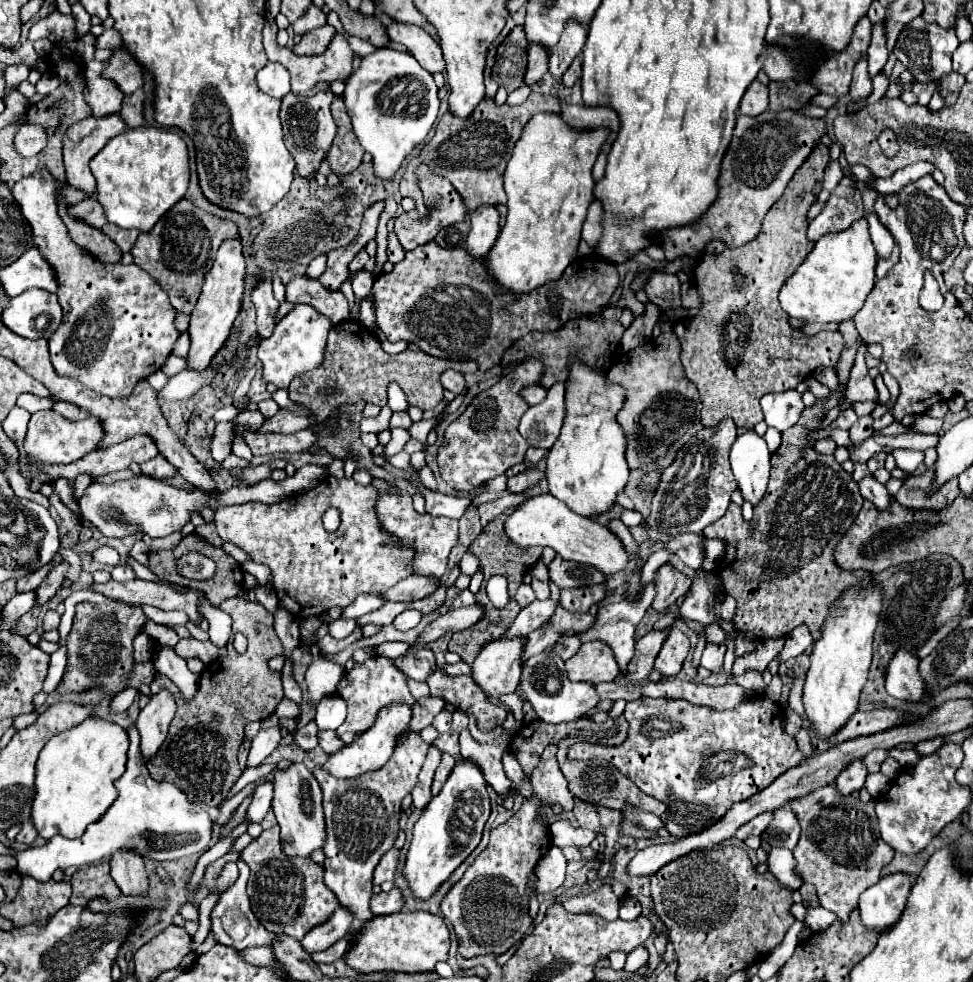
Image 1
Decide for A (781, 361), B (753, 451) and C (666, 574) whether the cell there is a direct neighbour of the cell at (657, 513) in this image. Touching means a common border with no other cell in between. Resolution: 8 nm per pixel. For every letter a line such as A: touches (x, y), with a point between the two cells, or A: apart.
A: touches (720, 421)
B: touches (729, 460)
C: apart

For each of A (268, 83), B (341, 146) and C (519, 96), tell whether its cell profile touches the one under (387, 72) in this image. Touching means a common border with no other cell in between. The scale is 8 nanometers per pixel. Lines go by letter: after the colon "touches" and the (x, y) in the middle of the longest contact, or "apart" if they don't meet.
A: apart
B: touches (352, 125)
C: apart

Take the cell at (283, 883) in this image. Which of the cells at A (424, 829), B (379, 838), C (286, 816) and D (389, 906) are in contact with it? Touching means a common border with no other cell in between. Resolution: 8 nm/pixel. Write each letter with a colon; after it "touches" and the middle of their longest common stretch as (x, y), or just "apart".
A: apart
B: touches (329, 888)
C: touches (283, 850)
D: apart

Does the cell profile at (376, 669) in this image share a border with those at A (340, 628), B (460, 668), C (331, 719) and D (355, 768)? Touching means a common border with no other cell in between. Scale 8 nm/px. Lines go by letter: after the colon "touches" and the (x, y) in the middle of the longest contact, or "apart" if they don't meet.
A: apart
B: apart
C: touches (346, 708)
D: touches (381, 710)

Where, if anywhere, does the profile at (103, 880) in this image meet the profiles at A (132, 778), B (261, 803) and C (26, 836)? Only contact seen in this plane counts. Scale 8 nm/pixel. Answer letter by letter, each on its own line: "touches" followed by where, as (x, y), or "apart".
A: touches (93, 863)
B: apart
C: apart

